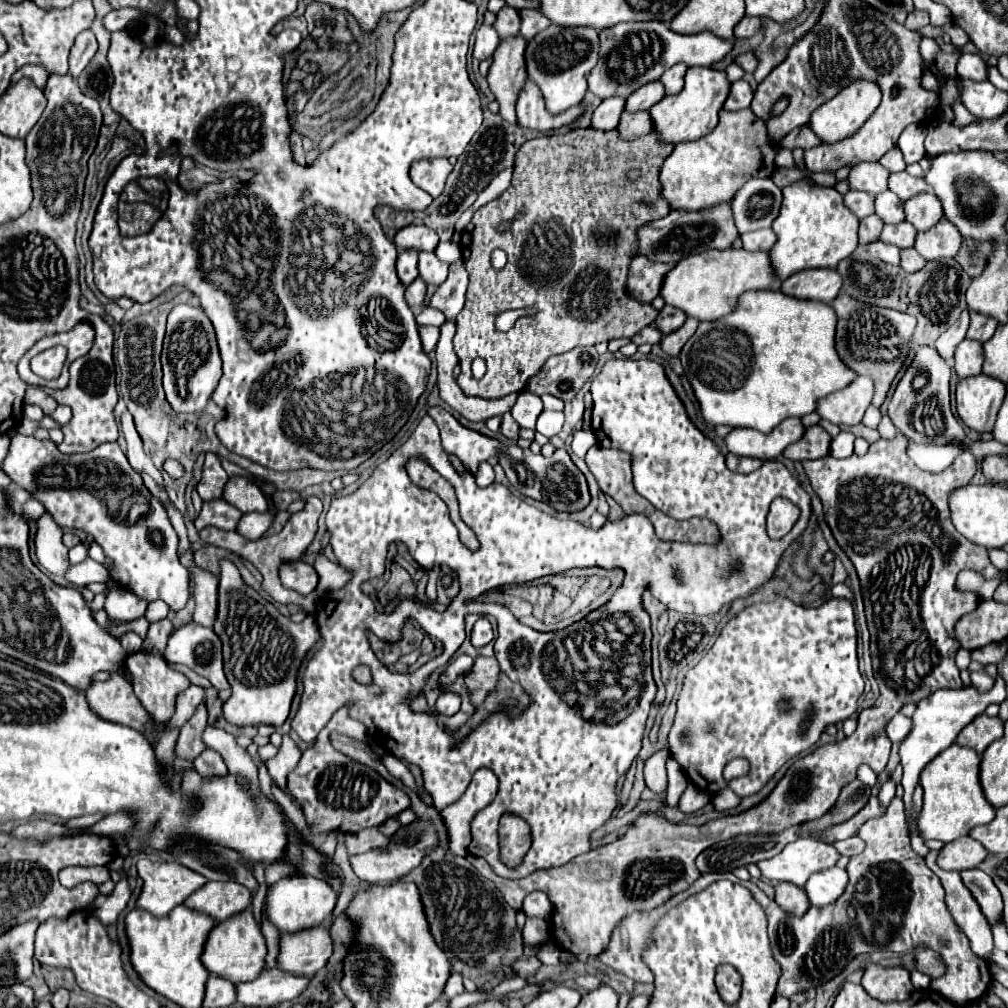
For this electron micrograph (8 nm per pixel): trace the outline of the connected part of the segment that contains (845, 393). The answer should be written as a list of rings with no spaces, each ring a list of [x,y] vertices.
[[[857,376],[849,386],[817,400],[817,414],[837,426],[859,424],[873,398],[873,380]]]

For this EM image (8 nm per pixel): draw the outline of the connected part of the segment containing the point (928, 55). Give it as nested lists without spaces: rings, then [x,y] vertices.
[[[923,38],[923,40],[921,40],[921,46],[919,46],[919,50],[921,50],[921,56],[923,56],[923,60],[927,60],[929,64],[933,64],[933,62],[935,62],[935,58],[937,58],[937,54],[941,52],[939,44],[937,44],[933,38]]]

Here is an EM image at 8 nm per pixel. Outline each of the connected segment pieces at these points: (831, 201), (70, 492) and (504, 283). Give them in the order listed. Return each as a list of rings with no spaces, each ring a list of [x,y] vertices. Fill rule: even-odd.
[[[805,182],[785,186],[783,206],[771,226],[777,242],[769,250],[769,262],[781,280],[805,268],[837,268],[857,248],[857,226],[859,218],[843,204],[843,196],[835,188],[807,186]]]
[[[17,432],[11,438],[9,454],[1,468],[17,486],[29,490],[37,500],[41,500],[59,526],[81,528],[91,534],[93,540],[103,548],[105,556],[113,562],[113,578],[121,588],[147,602],[161,598],[169,604],[171,610],[179,610],[185,606],[189,598],[189,572],[181,566],[177,556],[179,536],[171,526],[165,506],[151,496],[139,472],[131,468],[127,456],[117,442],[105,442],[87,454],[69,454],[67,458],[57,450],[51,440],[37,440],[33,436]]]
[[[575,128],[567,134],[539,136],[519,148],[515,154],[511,186],[501,198],[475,212],[469,230],[471,240],[469,244],[461,244],[465,268],[469,272],[469,290],[465,308],[455,320],[457,334],[453,342],[461,364],[457,384],[467,396],[501,398],[519,392],[549,356],[569,352],[577,346],[595,346],[613,338],[631,338],[655,320],[659,312],[651,304],[641,304],[631,298],[625,282],[629,262],[635,256],[633,230],[649,220],[663,218],[669,212],[665,200],[657,194],[657,174],[671,150],[673,146],[657,146],[653,132],[627,142],[617,136],[617,130],[601,132],[593,128]],[[631,168],[641,168],[641,176],[635,182],[627,182],[627,172]],[[521,208],[525,208],[527,214],[517,218]],[[505,222],[509,228],[501,230]],[[495,248],[507,250],[509,262],[501,272],[495,272],[489,262]],[[509,308],[535,308],[537,312],[533,316],[521,316],[509,332],[499,332],[495,328],[495,318],[501,310]],[[477,356],[487,362],[487,372],[481,380],[475,380],[471,374],[471,362]]]

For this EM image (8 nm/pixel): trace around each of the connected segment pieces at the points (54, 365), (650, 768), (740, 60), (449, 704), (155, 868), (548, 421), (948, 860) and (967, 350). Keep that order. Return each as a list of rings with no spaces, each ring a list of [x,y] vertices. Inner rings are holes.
[[[55,346],[49,352],[35,356],[31,360],[31,370],[43,378],[57,378],[61,372],[61,366],[65,362],[65,356],[67,356],[67,350],[63,346]]]
[[[659,750],[659,752],[655,752],[653,756],[649,756],[645,760],[643,776],[645,776],[647,786],[655,794],[665,792],[665,788],[667,788],[667,774],[665,774],[665,762],[667,762],[667,758],[669,758],[669,750]],[[655,786],[659,786],[659,788],[655,788]]]
[[[747,52],[747,54],[739,54],[739,56],[735,58],[735,64],[739,64],[745,72],[753,72],[755,66],[757,66],[757,58],[755,58],[751,52]]]
[[[441,692],[439,694],[439,712],[445,716],[453,716],[461,708],[461,698],[455,692]]]
[[[139,860],[137,872],[143,878],[143,888],[135,906],[151,912],[153,916],[169,914],[177,904],[183,904],[189,894],[207,882],[201,874],[177,862]]]
[[[543,410],[537,418],[537,432],[545,434],[547,438],[553,438],[563,426],[563,412],[551,412]]]
[[[963,836],[959,840],[953,840],[943,846],[943,850],[937,856],[937,864],[943,870],[969,870],[977,868],[979,862],[983,862],[987,856],[987,850],[973,840],[971,836]]]
[[[963,340],[955,352],[955,372],[957,372],[959,380],[981,374],[981,366],[983,366],[981,344],[973,342],[973,340]]]

